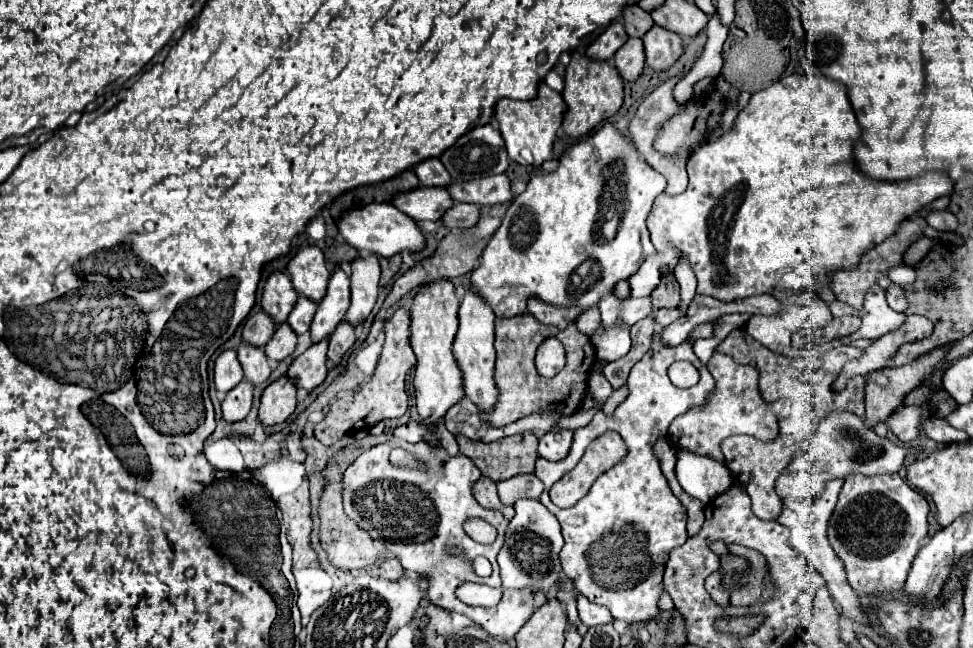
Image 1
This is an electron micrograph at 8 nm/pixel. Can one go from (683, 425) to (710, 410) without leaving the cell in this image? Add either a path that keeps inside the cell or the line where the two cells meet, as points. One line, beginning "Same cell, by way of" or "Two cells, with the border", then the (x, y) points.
Same cell, by way of (696, 415)

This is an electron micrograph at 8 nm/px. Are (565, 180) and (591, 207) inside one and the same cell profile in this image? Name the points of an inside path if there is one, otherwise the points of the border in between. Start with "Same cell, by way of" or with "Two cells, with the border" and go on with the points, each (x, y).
Same cell, by way of (582, 191)

